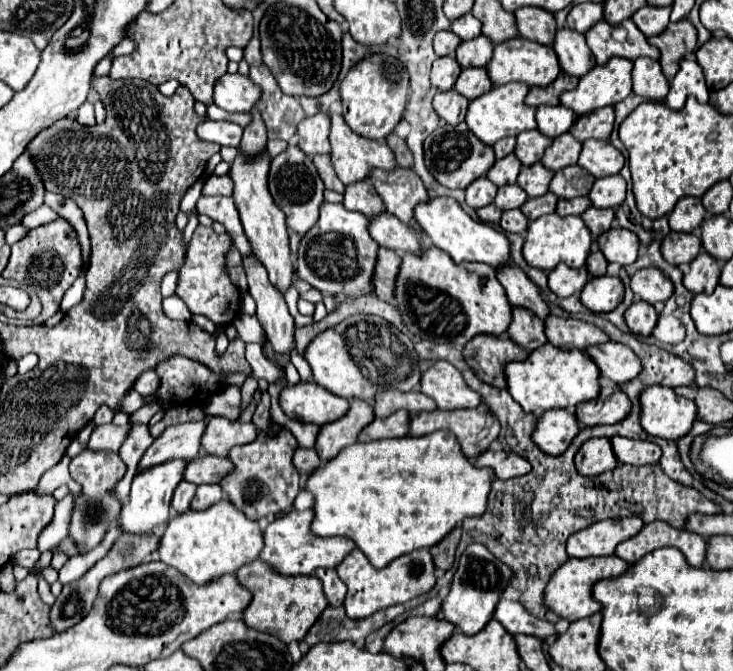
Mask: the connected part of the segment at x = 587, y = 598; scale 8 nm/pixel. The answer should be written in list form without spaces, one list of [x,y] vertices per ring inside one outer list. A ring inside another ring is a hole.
[[[612,555],[612,557],[602,557],[602,559],[570,559],[566,561],[550,579],[550,583],[546,585],[544,591],[544,603],[558,613],[560,617],[568,619],[568,621],[578,621],[582,617],[590,617],[594,613],[602,611],[602,605],[592,597],[592,587],[594,583],[602,581],[602,579],[614,579],[624,575],[624,571],[628,571],[628,563],[622,561],[620,557]]]

